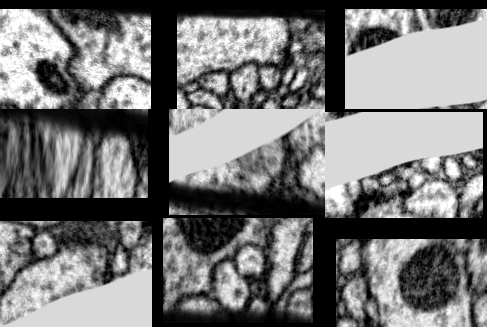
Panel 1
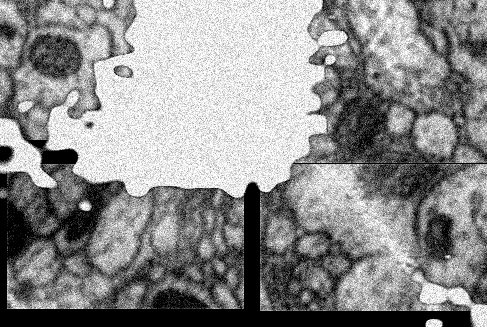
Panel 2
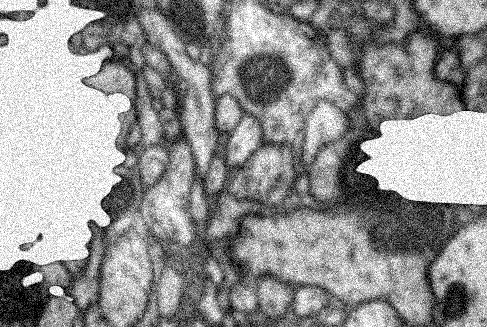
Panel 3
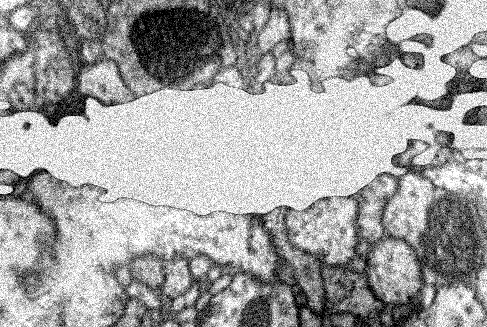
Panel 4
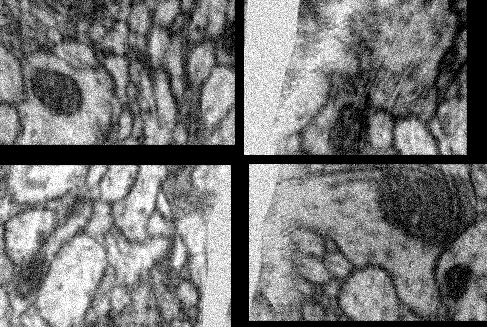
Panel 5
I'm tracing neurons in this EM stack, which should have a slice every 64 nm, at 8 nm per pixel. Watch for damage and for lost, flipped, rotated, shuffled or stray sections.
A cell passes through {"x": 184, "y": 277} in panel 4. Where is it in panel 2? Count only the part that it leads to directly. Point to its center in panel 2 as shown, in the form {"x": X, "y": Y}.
{"x": 279, "y": 236}

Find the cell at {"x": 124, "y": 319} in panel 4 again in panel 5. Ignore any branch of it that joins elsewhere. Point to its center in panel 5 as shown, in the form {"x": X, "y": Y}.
{"x": 313, "y": 271}

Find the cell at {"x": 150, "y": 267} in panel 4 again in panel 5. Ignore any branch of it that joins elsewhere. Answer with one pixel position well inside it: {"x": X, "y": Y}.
{"x": 308, "y": 241}

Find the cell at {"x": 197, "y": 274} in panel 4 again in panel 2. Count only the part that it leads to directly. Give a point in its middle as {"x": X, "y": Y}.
{"x": 235, "y": 237}

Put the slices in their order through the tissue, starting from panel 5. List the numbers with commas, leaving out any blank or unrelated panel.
5, 2, 3, 1, 4

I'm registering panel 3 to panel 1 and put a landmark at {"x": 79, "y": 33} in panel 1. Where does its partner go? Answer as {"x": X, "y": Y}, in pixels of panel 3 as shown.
{"x": 412, "y": 252}

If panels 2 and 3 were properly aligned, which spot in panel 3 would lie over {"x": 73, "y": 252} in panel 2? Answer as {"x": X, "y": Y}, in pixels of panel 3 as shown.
{"x": 91, "y": 312}

